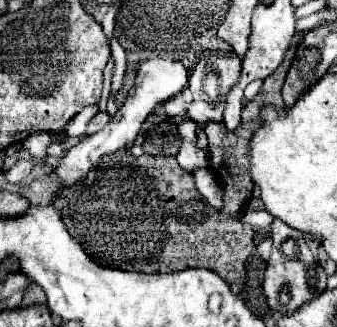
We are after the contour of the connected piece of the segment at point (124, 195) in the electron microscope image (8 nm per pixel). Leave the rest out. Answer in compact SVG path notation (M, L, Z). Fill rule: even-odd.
M298 33L294 37L284 55L284 63L274 71L274 75L264 79L258 99L250 101L250 113L244 117L242 131L226 135L226 127L222 123L210 123L206 129L210 169L224 191L222 209L210 207L206 199L198 195L192 173L184 171L176 157L132 157L130 151L106 155L106 159L86 177L86 183L78 183L78 187L70 187L70 191L62 195L60 203L54 207L62 211L62 221L68 227L68 233L82 245L92 261L102 267L140 273L172 273L188 267L206 267L218 273L230 285L232 293L238 295L242 291L244 261L256 251L254 229L238 219L238 213L250 199L254 185L250 179L250 159L246 159L246 143L254 129L258 129L262 105L270 103L282 109L284 101L280 87L302 35L304 33ZM154 159L160 159L162 167L156 167ZM214 213L220 217L214 217Z

